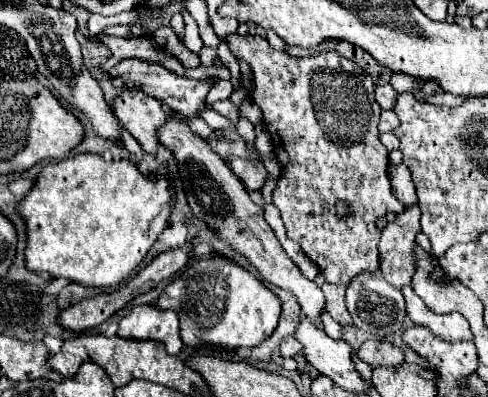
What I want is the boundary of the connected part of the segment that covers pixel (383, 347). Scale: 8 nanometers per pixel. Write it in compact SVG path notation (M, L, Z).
M365 341L357 355L371 367L399 367L403 363L403 351L385 341Z

